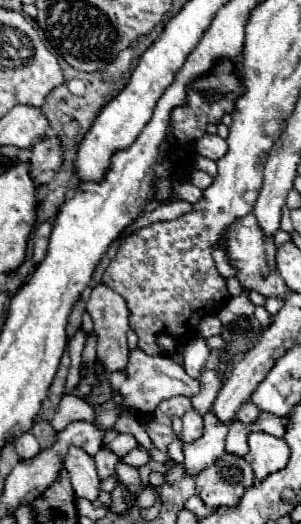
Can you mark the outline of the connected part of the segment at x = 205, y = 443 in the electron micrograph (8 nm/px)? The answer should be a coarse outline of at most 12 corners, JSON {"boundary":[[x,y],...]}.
{"boundary":[[212,411],[204,435],[184,445],[184,467],[198,475],[224,455],[228,423]]}

